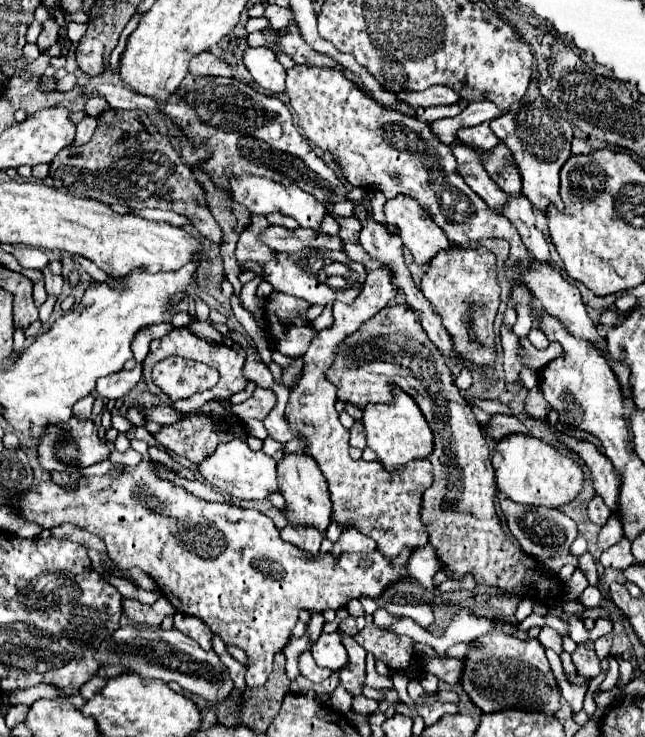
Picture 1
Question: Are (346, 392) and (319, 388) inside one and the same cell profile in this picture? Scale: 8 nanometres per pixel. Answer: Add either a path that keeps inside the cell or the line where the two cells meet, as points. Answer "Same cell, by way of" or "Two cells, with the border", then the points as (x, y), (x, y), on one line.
Two cells, with the border (338, 401), (336, 389), (327, 380), (326, 373), (328, 367), (333, 363), (338, 354), (340, 343), (345, 338), (348, 338)

